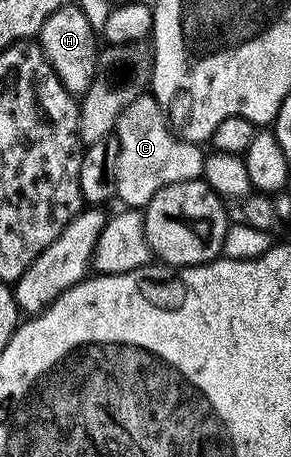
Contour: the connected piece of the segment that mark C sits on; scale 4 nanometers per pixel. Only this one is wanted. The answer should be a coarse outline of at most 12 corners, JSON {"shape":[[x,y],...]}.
{"shape":[[150,92],[115,125],[117,198],[142,208],[203,177],[204,151],[178,138]]}

